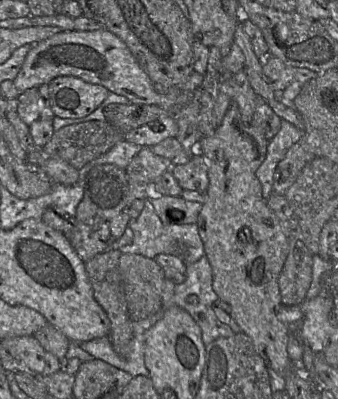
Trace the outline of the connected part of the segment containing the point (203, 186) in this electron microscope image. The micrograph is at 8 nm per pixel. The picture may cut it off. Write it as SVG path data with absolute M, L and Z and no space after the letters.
M197 151L187 163L172 165L170 171L183 190L205 192L208 188L208 163Z

